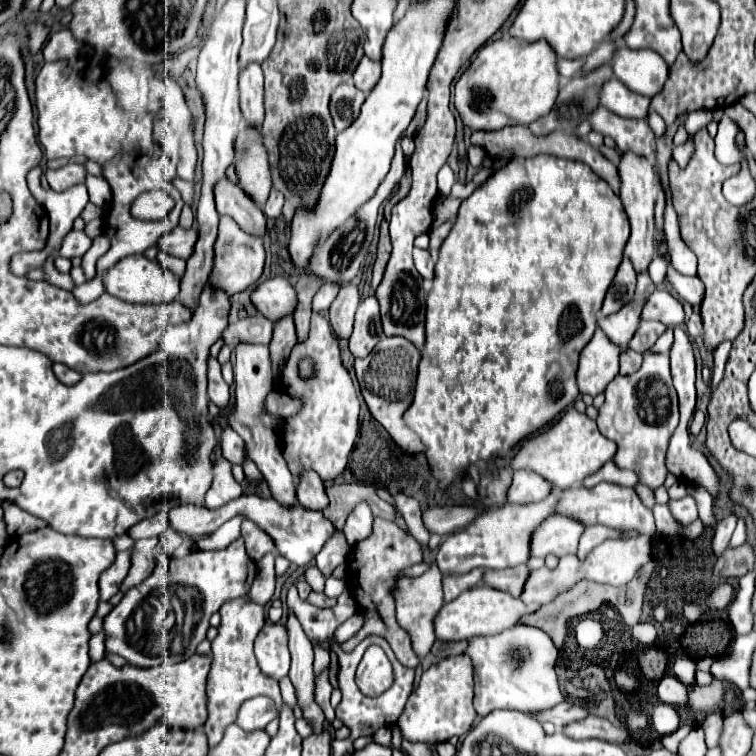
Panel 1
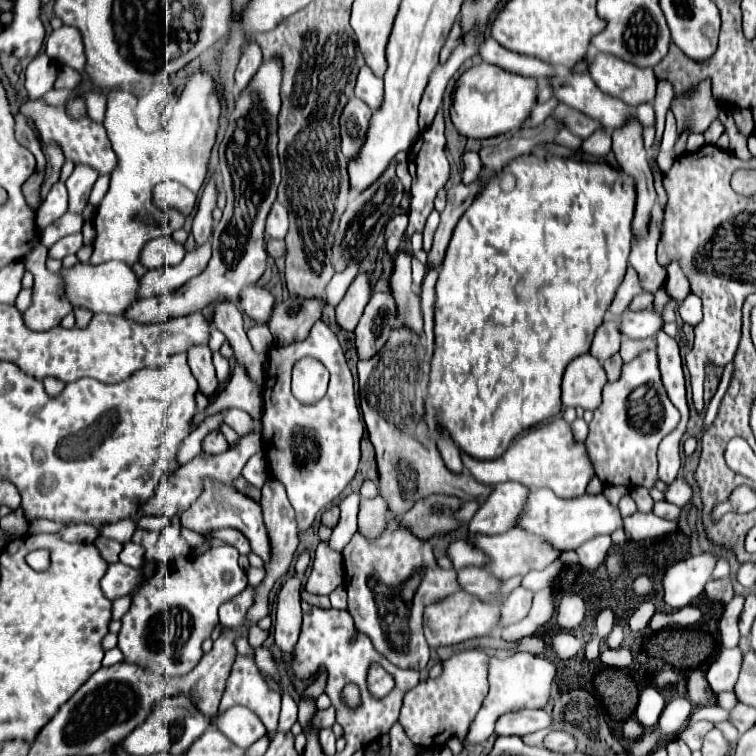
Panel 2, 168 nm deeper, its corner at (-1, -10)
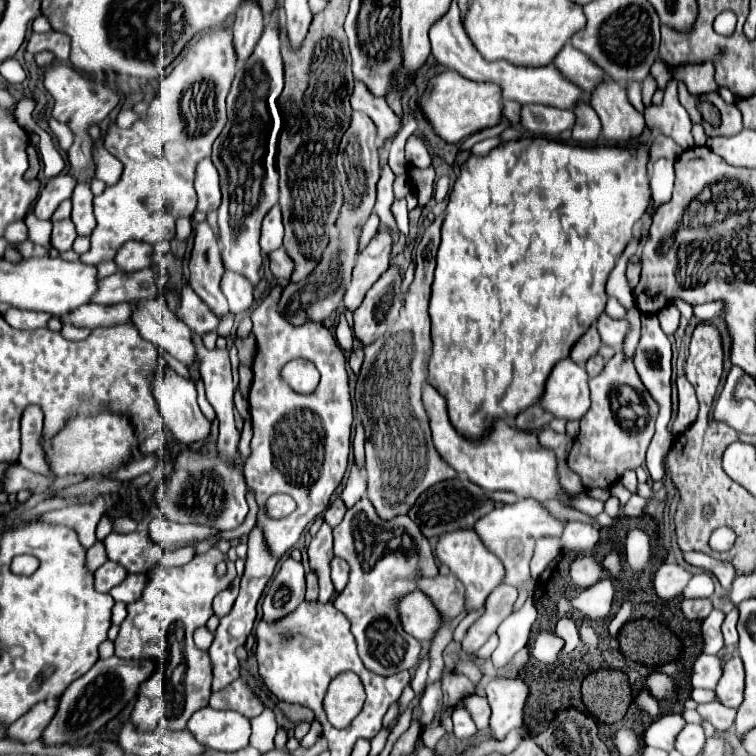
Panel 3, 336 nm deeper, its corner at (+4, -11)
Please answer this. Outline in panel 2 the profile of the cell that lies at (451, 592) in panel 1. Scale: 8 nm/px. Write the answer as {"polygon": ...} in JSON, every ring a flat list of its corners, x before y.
{"polygon":[[390,521,388,529,382,533,380,539,368,541,360,533,346,545,342,551,344,557,344,571,346,571,346,591,348,591,348,613,354,617,356,631,368,635,374,647,384,653,396,667,400,669,414,669,422,671,430,659,430,647,424,639,424,609,430,603,438,603,438,599,446,599,456,591,462,591,456,581,456,571,444,571,436,565,432,545,426,541,416,539,410,531,400,529,398,521]]}

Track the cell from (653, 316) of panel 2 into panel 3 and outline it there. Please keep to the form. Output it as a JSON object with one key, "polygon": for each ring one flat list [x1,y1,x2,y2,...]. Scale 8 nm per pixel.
{"polygon":[[601,314,595,322,597,326,597,332,601,336,601,342,605,346,613,346,613,348,619,348,625,340,625,334,629,330,629,324,627,320,613,320,609,318,607,314]]}

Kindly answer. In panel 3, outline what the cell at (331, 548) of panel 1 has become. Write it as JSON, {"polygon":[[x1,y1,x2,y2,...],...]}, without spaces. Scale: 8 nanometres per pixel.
{"polygon":[[355,462,351,466,351,472,349,472,349,480,347,480,347,486,341,494,343,502,347,508,351,508,357,500,361,500,361,496,365,496,367,492,367,478,365,478,365,472,363,468,359,468]]}

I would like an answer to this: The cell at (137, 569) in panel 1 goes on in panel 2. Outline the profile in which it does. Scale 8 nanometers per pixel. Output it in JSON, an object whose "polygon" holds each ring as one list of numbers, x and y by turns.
{"polygon":[[130,541,124,545,124,549,120,553,120,561,132,569,140,569,142,567,142,553,144,553,144,549]]}

